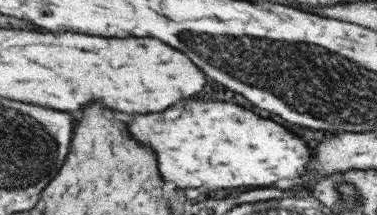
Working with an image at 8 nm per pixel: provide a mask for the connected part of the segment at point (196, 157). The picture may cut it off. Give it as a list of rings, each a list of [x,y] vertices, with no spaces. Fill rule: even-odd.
[[[183,100],[163,110],[159,114],[135,114],[127,120],[127,130],[141,146],[149,146],[159,158],[159,176],[163,182],[171,182],[176,188],[198,188],[231,191],[236,188],[273,187],[273,182],[281,178],[298,180],[303,177],[305,167],[311,159],[311,148],[307,142],[285,130],[273,120],[259,118],[257,114],[243,110],[237,104],[229,102],[201,102],[201,100]]]

